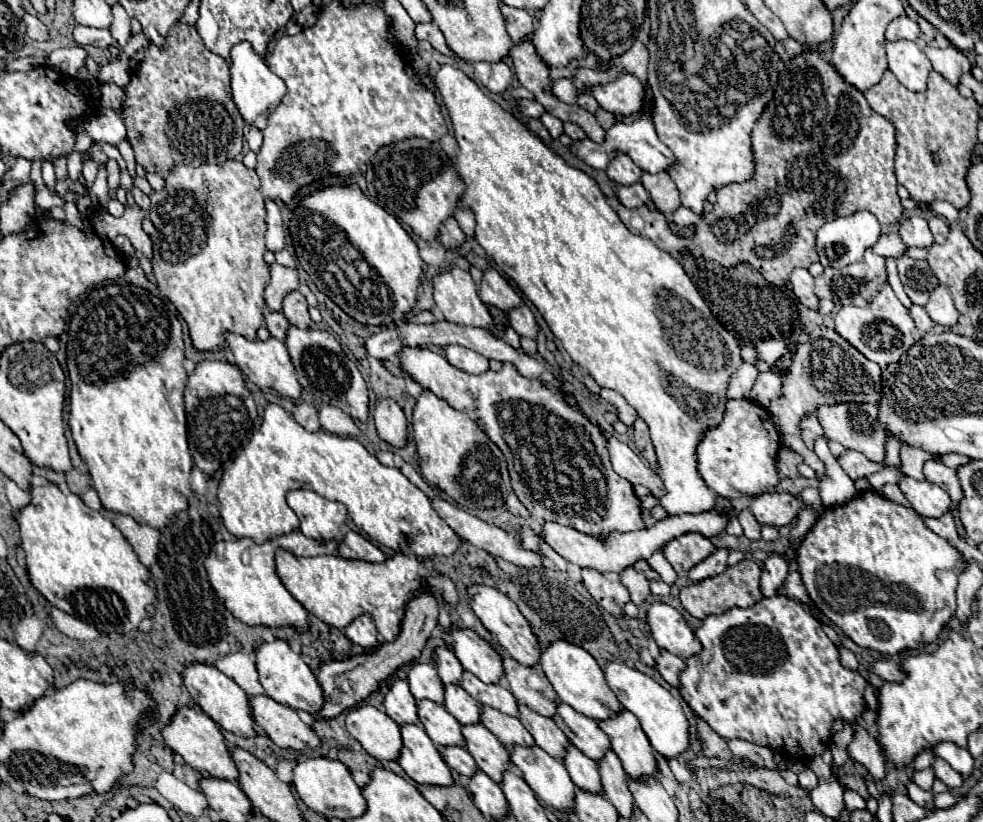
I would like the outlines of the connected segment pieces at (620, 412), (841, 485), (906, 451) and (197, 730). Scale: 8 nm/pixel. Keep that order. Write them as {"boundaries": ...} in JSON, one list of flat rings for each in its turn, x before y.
{"boundaries":[[[601,389,601,397,607,401,607,403,611,403,615,409,617,409,617,417,625,423,625,425,633,425,633,421,635,421,635,409,631,409,631,405,619,395,619,393,615,393,615,391,611,391,611,389]],[[821,435,819,439,815,439,815,453,819,455,819,459,827,467,827,477,819,485,823,503,827,507,845,505,847,501,851,501,857,495,857,489,855,489,851,477,837,465,835,457,831,455,831,451,827,447,827,437,825,435]],[[905,445,901,447,901,471,917,481,921,481,921,475,923,475,923,463,933,459,931,453,927,451,921,451,921,449,915,449,911,445]],[[179,707,173,719,161,729,161,735,165,745,173,749,173,753,181,755,189,767,201,771,203,775,237,781,237,769,229,757,229,747,225,743,225,737,221,735,217,723,211,717,207,717,199,707]]]}

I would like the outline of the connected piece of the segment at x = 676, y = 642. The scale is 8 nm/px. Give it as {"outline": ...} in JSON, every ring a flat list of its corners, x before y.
{"outline":[[651,601,647,609,647,627,651,639,669,653,687,659,699,653,699,641,693,637,693,629,685,623,681,613,663,601]]}

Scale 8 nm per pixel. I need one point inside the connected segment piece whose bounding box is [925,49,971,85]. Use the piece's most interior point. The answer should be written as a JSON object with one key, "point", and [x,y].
{"point":[949,65]}

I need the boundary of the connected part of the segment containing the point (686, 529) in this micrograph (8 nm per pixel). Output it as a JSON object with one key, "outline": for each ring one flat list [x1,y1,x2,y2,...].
{"outline":[[731,507,729,511,721,511,721,509,713,509,707,513,699,513,699,515,677,515,677,517,665,517,661,521,657,521,653,527,647,529,639,529,639,531,629,531,629,533,617,533,611,531,607,537,597,537,597,535,587,535,587,533,579,533,571,527,565,525,555,525,555,523,545,523,543,525,543,537,545,541,567,561,579,565,579,567,589,567,589,569,597,569,601,573,611,573,611,571,621,571,623,567,629,567,633,563,637,563,639,559,649,559,657,549,661,549,667,541,677,539,685,533,699,533,703,537,715,537,721,531,725,531,729,519,737,517,739,511,735,507]]}

